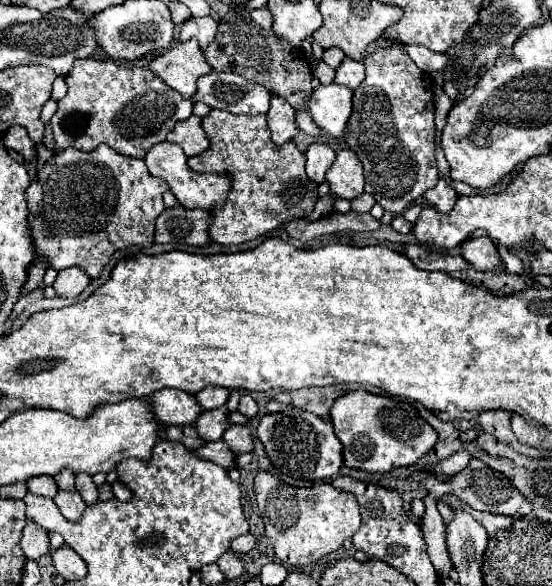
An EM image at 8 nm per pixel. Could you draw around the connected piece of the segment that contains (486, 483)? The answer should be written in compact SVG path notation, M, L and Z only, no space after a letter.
M472 459L468 463L468 467L464 471L460 471L458 475L454 475L450 481L440 481L430 471L415 472L410 478L420 481L428 489L428 495L424 499L424 505L426 505L424 517L430 517L430 519L438 519L436 499L446 495L446 493L454 493L466 505L470 505L472 509L478 509L478 511L488 511L488 513L498 513L498 515L512 515L512 517L526 517L532 511L532 505L528 503L528 499L524 499L524 495L520 495L520 491L516 491L516 487L512 487L512 483L506 477L502 473L492 471L490 467L486 467L480 459Z

